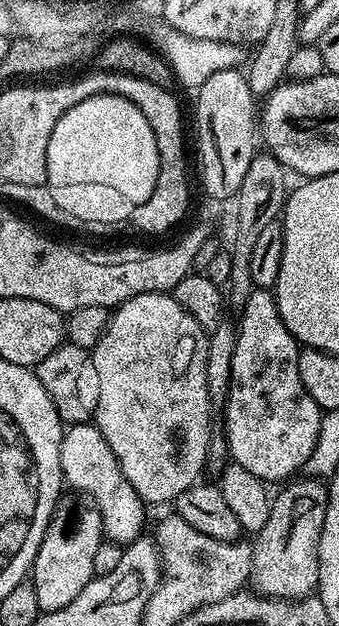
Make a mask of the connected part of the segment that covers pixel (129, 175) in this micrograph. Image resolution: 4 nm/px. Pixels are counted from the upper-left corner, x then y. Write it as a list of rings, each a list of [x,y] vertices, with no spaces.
[[[112,93],[93,95],[69,107],[69,111],[57,119],[53,135],[49,135],[47,179],[51,185],[105,183],[105,187],[113,187],[113,191],[127,196],[138,207],[145,199],[149,199],[149,195],[153,195],[153,187],[157,187],[158,170],[159,156],[153,127],[149,127],[149,119],[145,119],[139,108],[125,97]]]

